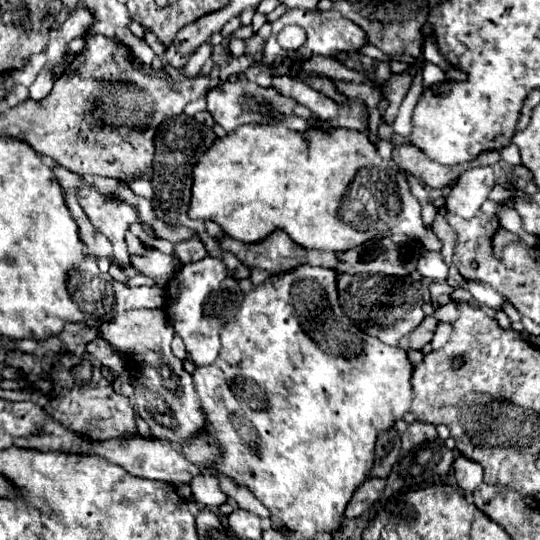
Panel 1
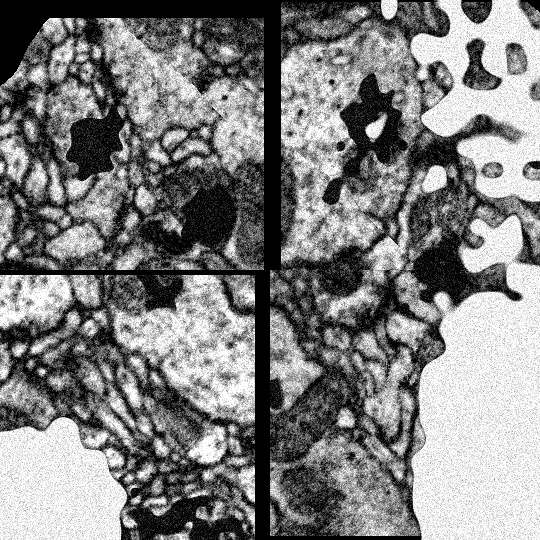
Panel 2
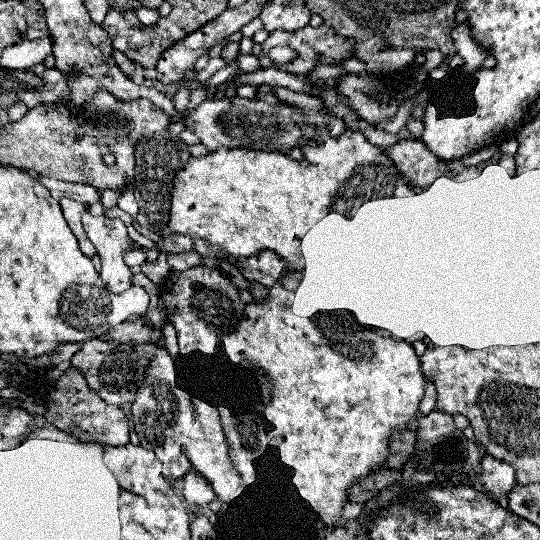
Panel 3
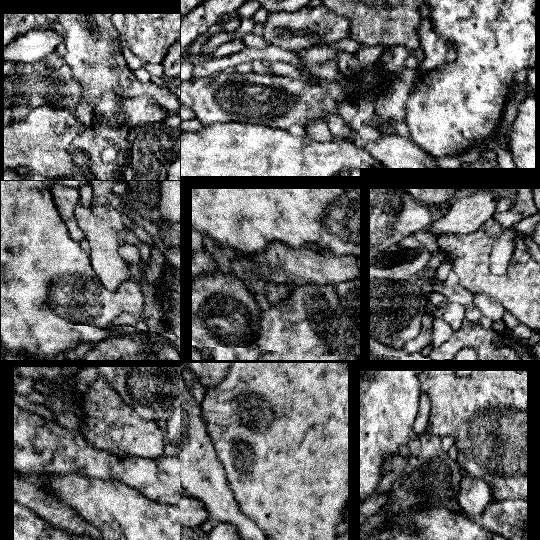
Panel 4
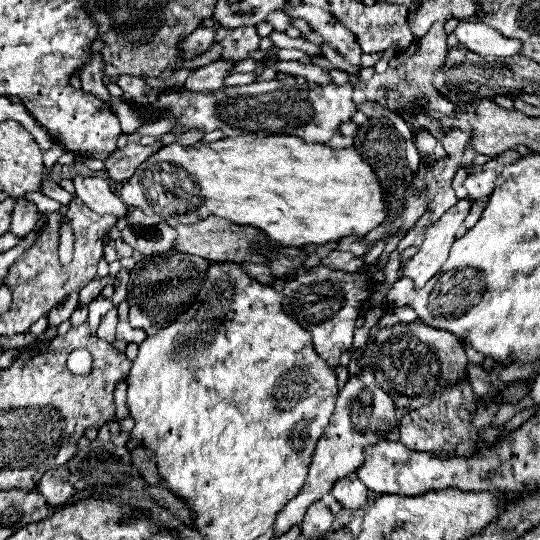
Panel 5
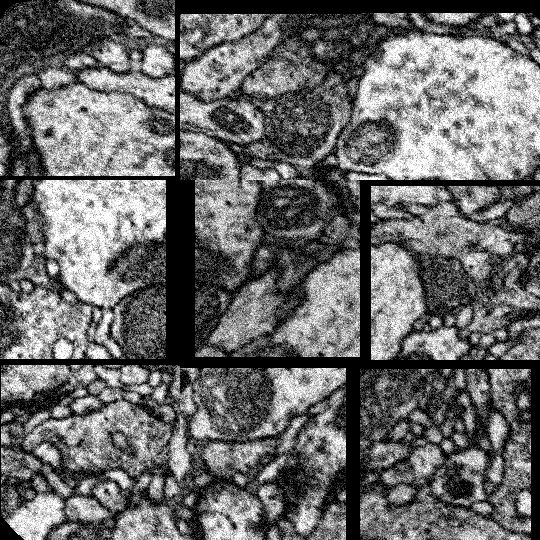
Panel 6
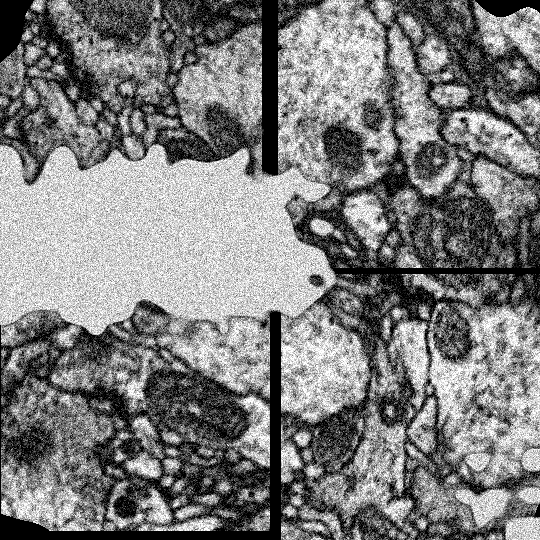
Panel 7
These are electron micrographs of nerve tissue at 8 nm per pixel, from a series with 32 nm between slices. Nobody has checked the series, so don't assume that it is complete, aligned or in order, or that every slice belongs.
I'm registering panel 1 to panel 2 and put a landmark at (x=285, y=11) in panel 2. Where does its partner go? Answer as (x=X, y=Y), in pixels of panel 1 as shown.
(x=399, y=487)

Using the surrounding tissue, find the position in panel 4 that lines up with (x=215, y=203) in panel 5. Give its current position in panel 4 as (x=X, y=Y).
(x=308, y=225)

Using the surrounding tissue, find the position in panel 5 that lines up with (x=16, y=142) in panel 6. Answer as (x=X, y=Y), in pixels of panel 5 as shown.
(x=180, y=539)

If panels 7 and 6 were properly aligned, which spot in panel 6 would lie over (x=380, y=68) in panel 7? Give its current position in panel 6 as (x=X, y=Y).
(x=110, y=103)

